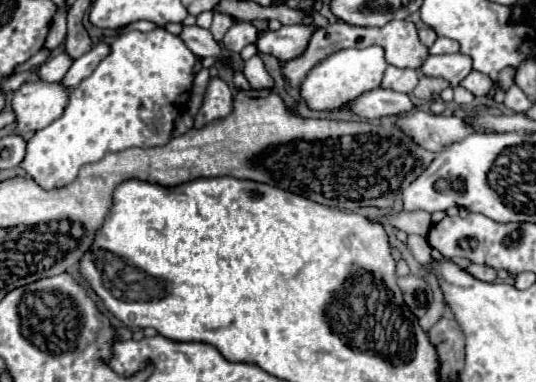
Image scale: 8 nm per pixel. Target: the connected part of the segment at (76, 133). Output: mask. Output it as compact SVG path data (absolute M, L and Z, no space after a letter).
M156 27L150 33L130 31L120 35L110 45L110 53L100 61L94 73L70 91L64 113L48 127L32 133L32 137L26 141L26 155L20 161L20 169L36 185L52 191L72 183L84 165L96 163L104 159L104 155L108 153L124 151L128 147L166 145L172 139L174 123L182 107L190 99L190 91L194 83L194 65L196 65L196 55L186 47L186 43L162 27Z

